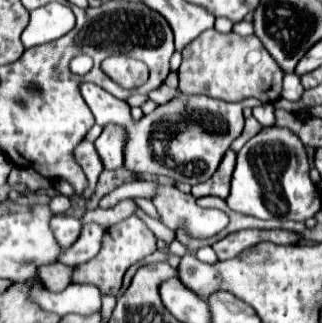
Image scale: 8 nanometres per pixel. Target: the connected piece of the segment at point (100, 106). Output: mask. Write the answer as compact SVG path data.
M82 83L80 91L100 127L118 125L124 129L124 167L132 173L166 175L174 181L198 185L214 175L230 143L242 133L244 127L244 103L228 103L206 95L182 93L170 103L164 103L156 111L134 121L128 103L116 99L98 85Z

